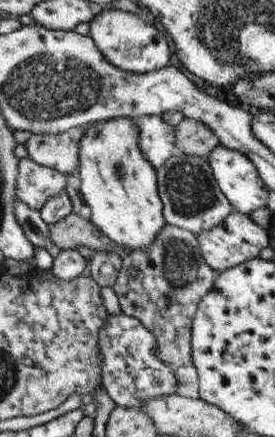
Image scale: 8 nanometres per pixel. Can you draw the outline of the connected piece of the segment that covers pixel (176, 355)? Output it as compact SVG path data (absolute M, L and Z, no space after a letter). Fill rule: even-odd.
M166 225L159 230L159 234L155 234L155 240L151 242L151 246L147 246L147 250L132 250L120 261L121 268L117 272L115 282L110 287L117 297L121 312L137 318L141 325L155 336L156 356L173 370L179 383L195 384L197 375L190 355L191 323L199 299L211 289L211 283L215 277L215 271L207 266L201 256L196 235L188 230Z

